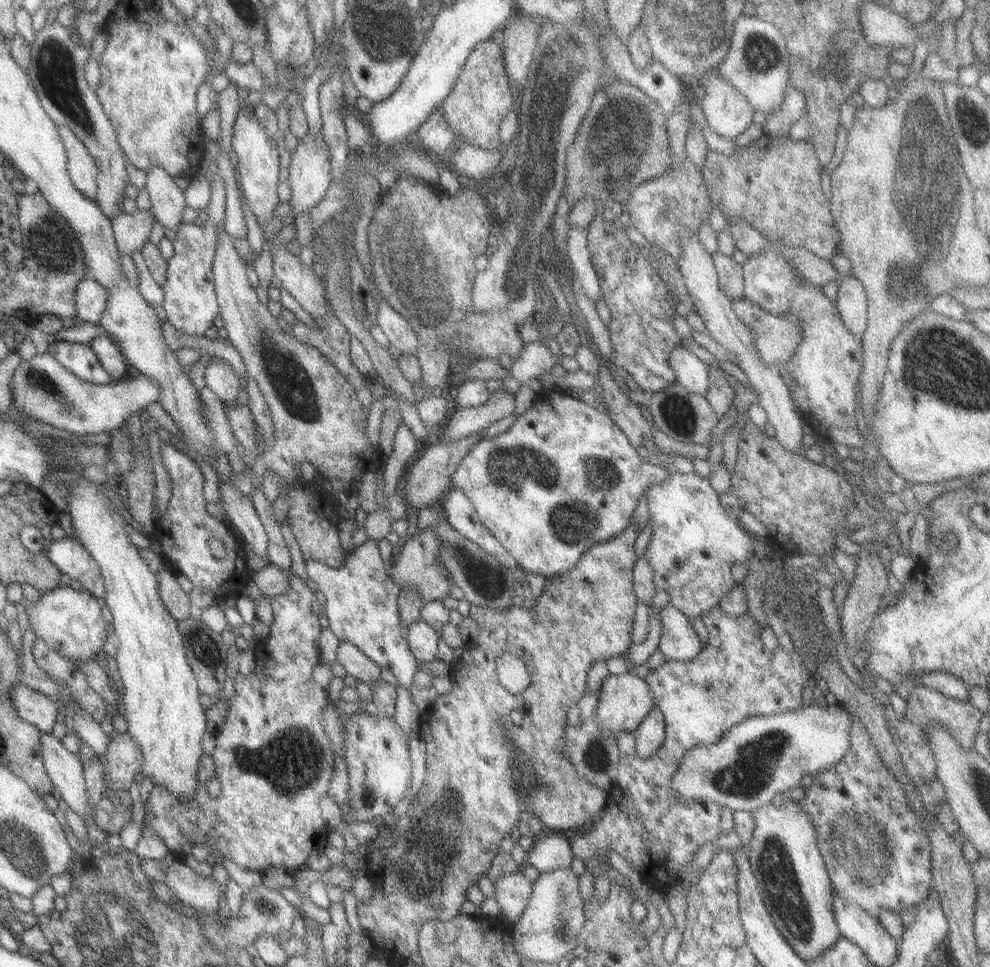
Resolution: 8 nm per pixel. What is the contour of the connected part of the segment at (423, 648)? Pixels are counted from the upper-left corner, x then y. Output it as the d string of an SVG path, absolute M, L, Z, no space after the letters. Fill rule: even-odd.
M422 620L408 626L409 649L420 663L435 660L440 639L441 636Z

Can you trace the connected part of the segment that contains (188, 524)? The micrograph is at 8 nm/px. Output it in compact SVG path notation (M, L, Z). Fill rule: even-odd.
M164 441L160 447L160 458L170 477L170 490L172 490L164 521L160 521L157 517L155 523L155 534L162 545L162 557L171 562L176 574L184 574L194 586L212 590L220 600L224 594L228 594L222 589L222 586L228 584L228 580L246 578L248 574L244 546L238 543L239 538L229 523L212 517L206 511L207 502L202 495L204 478L197 464L176 446ZM209 538L216 538L222 542L226 552L224 559L218 559L210 553L207 545Z

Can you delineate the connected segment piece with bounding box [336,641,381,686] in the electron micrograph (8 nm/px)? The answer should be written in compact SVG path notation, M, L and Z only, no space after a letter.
M342 641L337 648L338 664L346 670L349 679L355 679L357 682L374 684L381 680L381 667L374 664L357 646L351 642Z

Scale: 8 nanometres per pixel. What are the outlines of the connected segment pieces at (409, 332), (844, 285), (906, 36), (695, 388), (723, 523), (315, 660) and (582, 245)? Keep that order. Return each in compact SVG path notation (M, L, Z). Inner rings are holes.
M385 300L381 302L376 302L379 304L378 307L378 326L382 329L384 336L386 337L385 342L388 342L390 345L394 346L396 350L400 350L402 355L417 355L418 349L420 348L420 341L416 338L415 331L412 326L408 324L404 317L396 312Z
M842 275L838 284L836 308L846 329L861 339L867 328L867 296L862 283L850 275Z
M864 4L859 16L862 32L870 46L882 46L895 50L913 49L918 33L914 23L893 10L876 4Z
M678 346L671 352L669 362L678 385L690 393L705 397L709 386L708 366L696 354L684 349L684 346Z
M673 472L662 484L652 485L645 492L650 514L651 535L645 552L646 560L652 568L653 581L657 590L665 590L669 603L690 622L708 614L736 585L730 568L736 562L747 562L754 555L754 546L762 541L755 539L742 527L734 523L724 507L720 505L719 494L711 488L709 480L692 474Z
M291 572L288 590L284 594L271 597L270 601L274 621L272 626L270 626L270 633L267 635L268 644L264 644L264 650L270 654L270 660L256 660L258 670L255 670L254 676L250 675L250 678L248 678L248 675L242 675L240 672L233 678L236 692L234 692L233 697L229 699L229 709L226 720L224 721L223 728L220 728L220 732L218 732L213 753L211 754L214 759L214 766L217 768L216 777L221 786L220 794L214 799L211 799L206 787L199 782L195 798L193 794L190 799L180 801L177 796L172 796L167 791L167 788L155 786L150 793L148 801L143 802L144 810L146 811L144 827L152 828L152 830L158 834L158 838L160 838L171 851L187 855L190 853L192 847L196 845L196 842L200 842L200 844L209 846L211 850L218 850L220 856L232 860L232 862L236 863L242 870L255 873L263 873L269 869L280 867L296 872L306 865L311 853L320 852L327 846L327 837L330 831L321 816L320 799L327 794L335 759L332 743L324 731L324 723L321 719L322 712L328 704L324 697L324 688L317 686L313 678L311 678L314 667L322 663L320 656L321 652L318 647L318 640L322 629L318 621L318 615L322 611L322 606L316 598L316 592L313 586L310 583L305 583L304 580L300 579L294 572ZM266 662L268 662L268 666L272 666L272 672L274 672L274 674L270 672L270 676L264 676L264 674L266 674L266 670L264 670Z
M571 225L567 240L567 253L570 273L573 273L576 280L579 280L578 284L581 284L584 294L589 296L589 299L596 305L598 300L603 298L603 292L599 286L600 279L591 261L586 231Z

